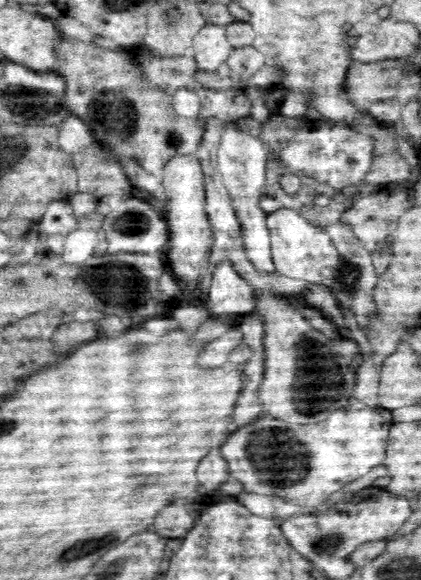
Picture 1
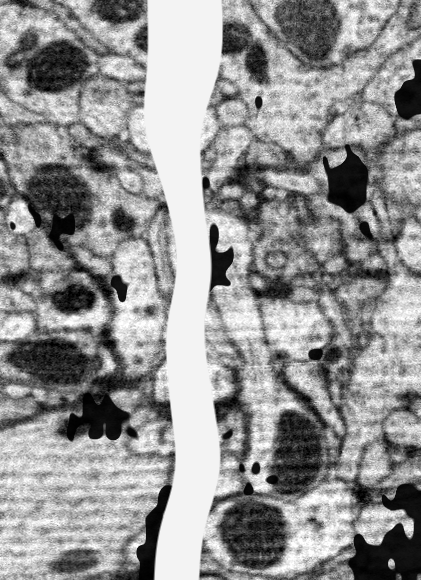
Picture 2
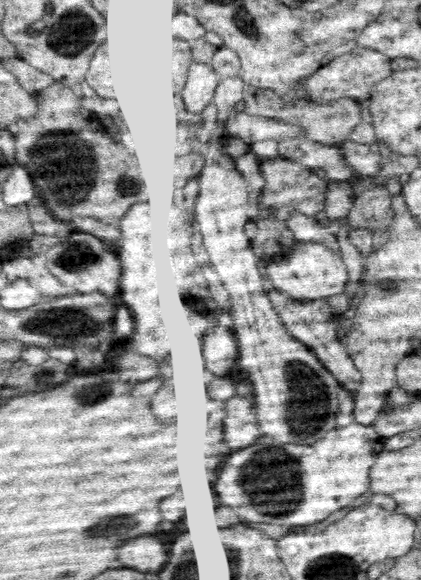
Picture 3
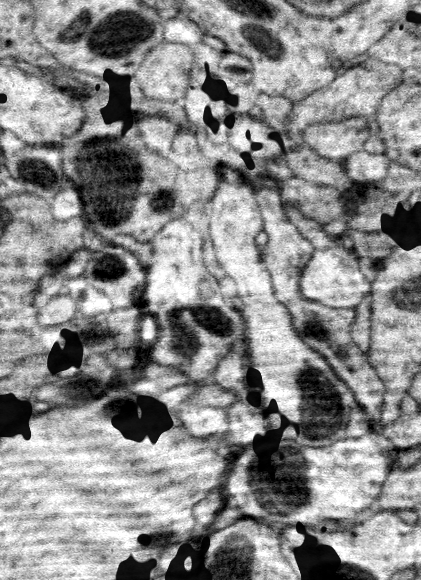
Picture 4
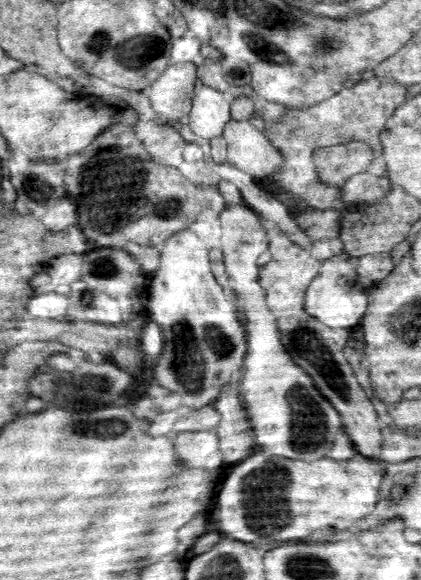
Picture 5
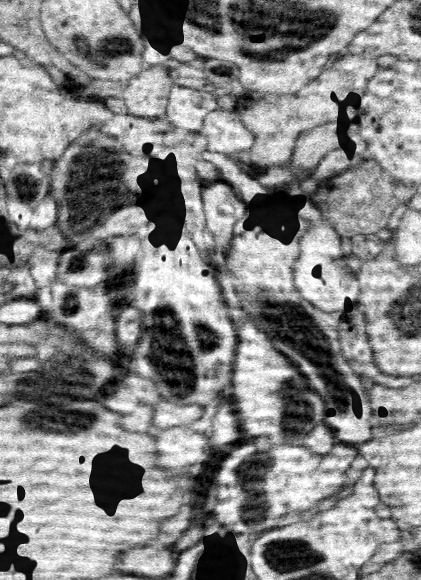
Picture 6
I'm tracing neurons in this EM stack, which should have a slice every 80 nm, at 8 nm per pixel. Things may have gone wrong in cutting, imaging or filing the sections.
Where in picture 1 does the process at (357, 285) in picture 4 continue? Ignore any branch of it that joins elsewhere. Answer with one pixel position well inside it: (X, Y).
(299, 250)

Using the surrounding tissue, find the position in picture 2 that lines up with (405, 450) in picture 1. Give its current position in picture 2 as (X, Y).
(378, 532)

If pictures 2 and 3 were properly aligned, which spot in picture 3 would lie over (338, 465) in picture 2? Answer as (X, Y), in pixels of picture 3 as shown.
(353, 413)

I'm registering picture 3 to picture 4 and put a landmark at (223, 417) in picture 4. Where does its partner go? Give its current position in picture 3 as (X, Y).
(213, 411)

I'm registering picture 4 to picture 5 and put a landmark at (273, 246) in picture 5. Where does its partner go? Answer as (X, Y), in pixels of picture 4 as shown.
(268, 221)

